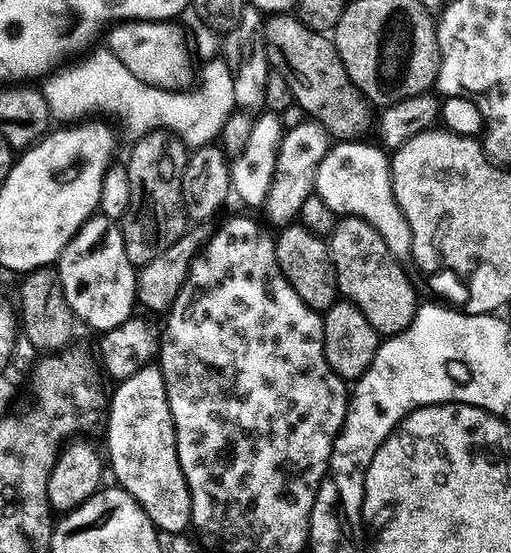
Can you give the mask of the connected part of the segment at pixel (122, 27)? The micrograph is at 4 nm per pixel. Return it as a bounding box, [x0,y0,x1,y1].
[107,19,191,88]

